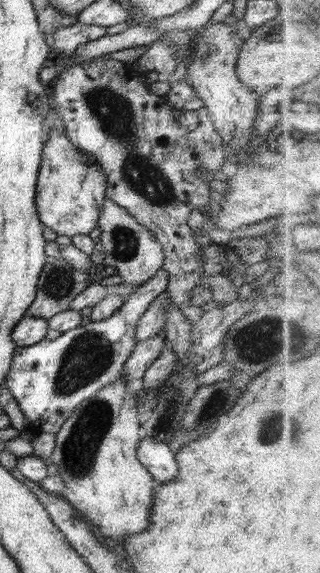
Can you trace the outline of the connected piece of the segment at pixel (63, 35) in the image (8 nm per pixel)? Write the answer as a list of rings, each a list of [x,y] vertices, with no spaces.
[[[78,20],[70,26],[63,26],[55,30],[49,37],[54,59],[63,59],[86,42],[90,42],[106,35],[107,27],[91,25]]]

